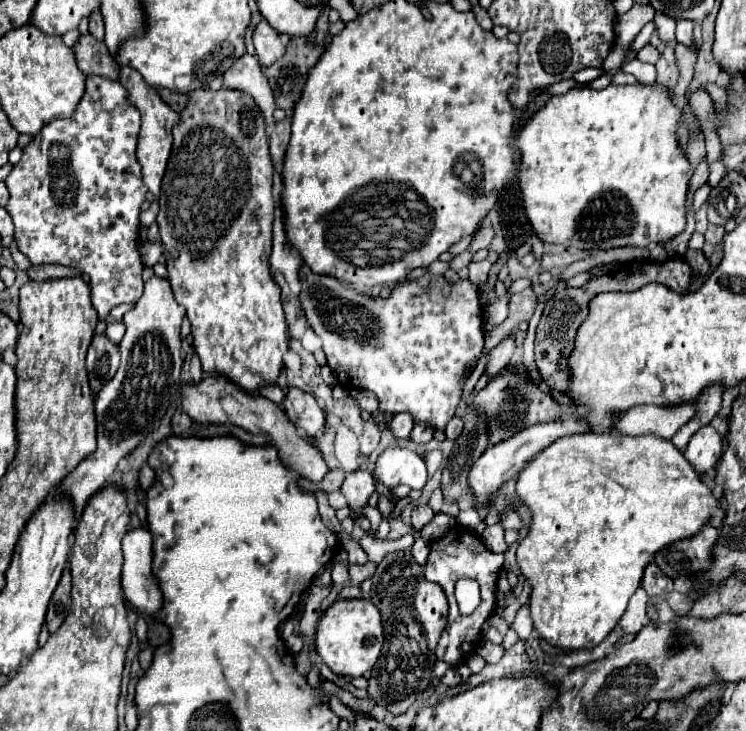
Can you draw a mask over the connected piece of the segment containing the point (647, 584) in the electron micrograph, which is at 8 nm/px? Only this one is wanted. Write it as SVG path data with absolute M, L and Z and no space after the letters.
M647 564L645 568L645 574L643 574L643 580L641 580L641 588L645 588L645 592L649 596L657 596L659 592L667 590L669 588L669 580L665 576L661 576L657 564Z

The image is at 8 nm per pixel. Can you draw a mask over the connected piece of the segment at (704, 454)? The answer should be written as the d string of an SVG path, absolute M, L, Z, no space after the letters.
M703 426L701 430L697 430L695 436L689 440L687 448L683 450L685 458L699 474L711 470L717 464L721 452L723 452L721 436L713 426Z

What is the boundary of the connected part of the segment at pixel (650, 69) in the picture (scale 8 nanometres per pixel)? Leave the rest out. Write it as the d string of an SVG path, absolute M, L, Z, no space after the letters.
M631 60L631 62L625 62L621 66L625 72L633 74L641 84L653 84L655 82L655 66L653 64L647 64L647 62L639 62L639 60Z

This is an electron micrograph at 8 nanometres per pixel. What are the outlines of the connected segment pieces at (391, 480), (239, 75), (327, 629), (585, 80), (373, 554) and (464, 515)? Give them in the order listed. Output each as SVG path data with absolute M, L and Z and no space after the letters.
M391 446L375 460L373 478L387 488L395 488L399 484L423 488L427 482L427 466L419 454L401 446Z
M243 54L239 60L235 60L223 74L223 88L241 88L241 90L249 92L257 100L257 106L261 108L261 112L265 116L267 130L269 132L273 130L273 126L275 126L275 120L273 120L275 100L273 100L273 92L269 88L269 82L261 70L261 64L255 56Z
M365 598L337 600L321 616L315 632L315 650L321 660L335 672L343 676L363 676L373 668L383 646L383 624L377 606Z
M583 68L583 70L579 70L579 72L573 74L573 80L579 82L579 84L589 84L589 82L593 82L595 78L599 78L601 74L603 74L601 68Z
M363 536L359 544L367 552L369 560L375 562L375 564L379 564L385 558L385 554L395 552L395 550L403 550L403 548L409 548L413 542L411 542L409 536L403 536L401 540L377 540L377 538Z
M474 508L460 512L456 518L457 526L463 526L463 528L467 528L467 530L471 530L471 532L477 534L477 536L481 537L483 531L486 528L486 524L482 521Z

